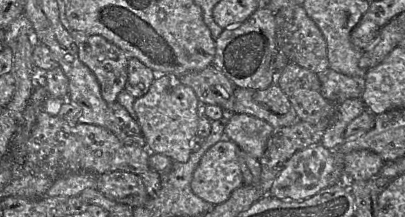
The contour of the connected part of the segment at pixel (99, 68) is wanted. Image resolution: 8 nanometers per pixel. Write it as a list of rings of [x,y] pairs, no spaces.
[[[79,31],[71,33],[79,59],[96,77],[102,98],[107,103],[116,102],[126,86],[130,58],[101,35],[88,35]]]

